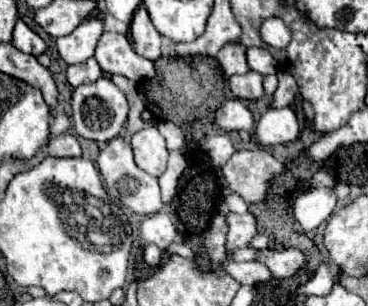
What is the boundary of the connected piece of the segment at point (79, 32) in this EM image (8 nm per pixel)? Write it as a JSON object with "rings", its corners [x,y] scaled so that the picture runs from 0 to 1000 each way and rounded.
{"rings":[[[236,65],[220,85],[209,85],[188,118],[155,124],[155,163],[160,183],[182,209],[220,209],[242,196],[258,176],[264,124],[274,124],[280,78],[269,65]]]}

